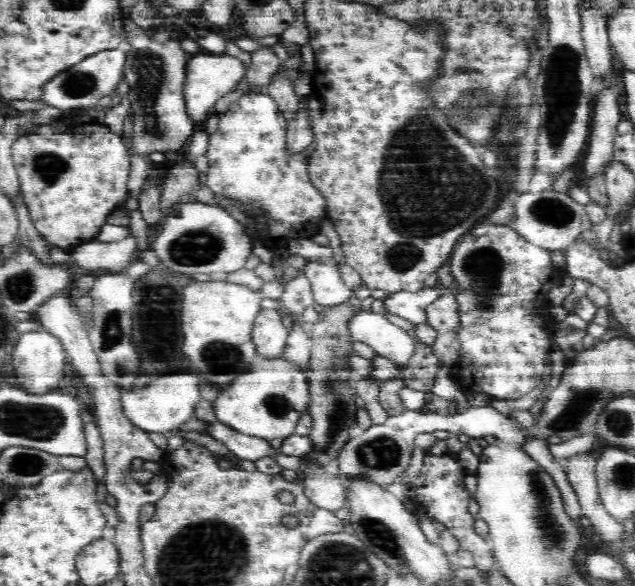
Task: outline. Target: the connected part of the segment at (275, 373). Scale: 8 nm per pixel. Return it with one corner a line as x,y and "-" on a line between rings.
259,358
246,373
240,374
226,390
213,400
215,422
247,435
266,440
284,439
294,434
300,418
311,403
310,370
296,368
292,362
279,358

